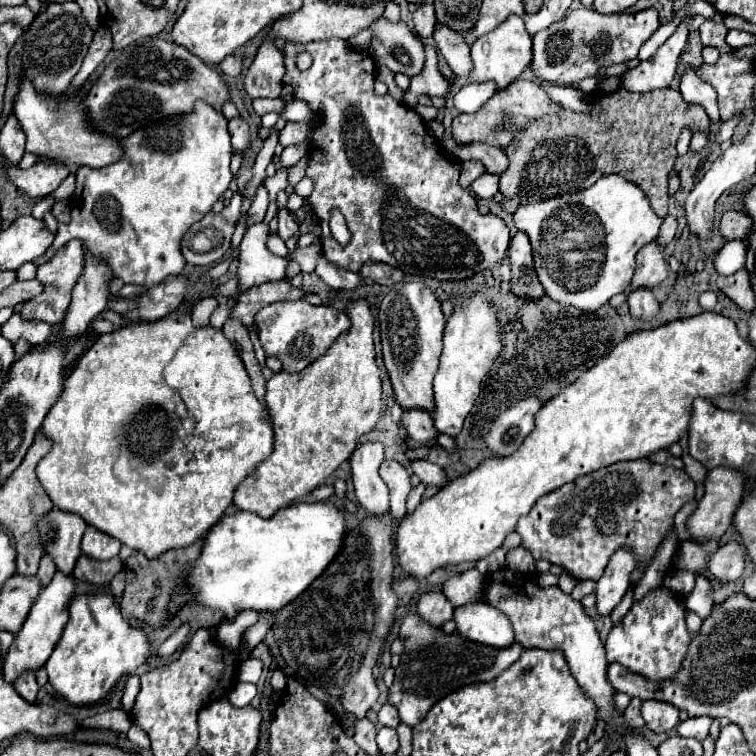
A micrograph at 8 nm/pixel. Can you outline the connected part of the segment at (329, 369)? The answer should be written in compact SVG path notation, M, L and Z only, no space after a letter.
M365 300L353 302L347 308L347 314L351 316L351 328L337 338L325 356L309 364L305 372L287 374L281 370L267 382L265 404L275 428L275 448L269 460L265 460L265 464L261 464L261 468L257 468L241 488L237 488L233 496L233 506L237 510L255 512L265 520L275 516L279 510L319 488L337 470L337 466L349 458L349 452L353 452L359 438L373 430L381 414L381 378L373 350L373 316Z

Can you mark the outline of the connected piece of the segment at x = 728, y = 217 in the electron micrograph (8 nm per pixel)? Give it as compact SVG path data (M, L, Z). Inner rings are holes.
M727 210L721 214L717 230L725 240L743 240L747 236L747 232L751 230L751 226L753 226L753 222L749 222L743 212Z

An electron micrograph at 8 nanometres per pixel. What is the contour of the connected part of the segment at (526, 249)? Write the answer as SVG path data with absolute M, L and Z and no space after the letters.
M519 230L511 238L507 256L511 262L511 272L513 272L513 294L517 294L521 298L545 296L545 290L541 290L541 284L533 270L531 244L529 244L529 236L525 236L525 232Z

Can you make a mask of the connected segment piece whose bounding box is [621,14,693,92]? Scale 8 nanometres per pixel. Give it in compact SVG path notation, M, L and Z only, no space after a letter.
M685 14L677 32L661 48L657 48L657 52L649 60L629 70L621 78L621 86L633 92L651 92L657 88L671 86L671 80L677 70L679 54L687 40L687 24L691 24L691 20L693 20L693 14Z

